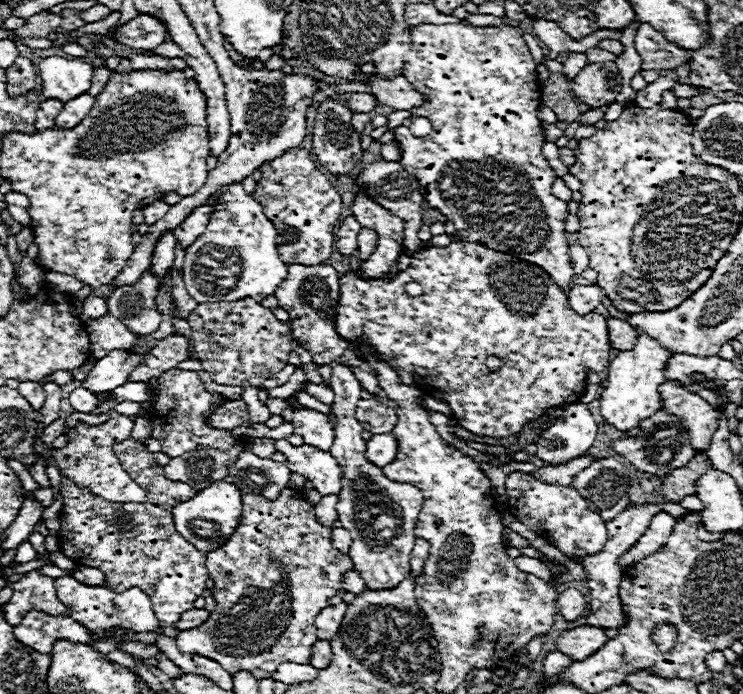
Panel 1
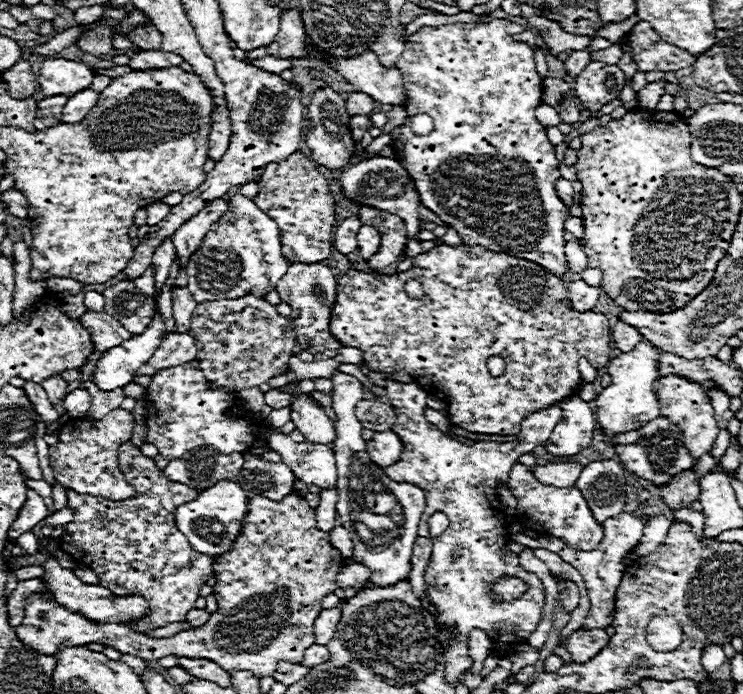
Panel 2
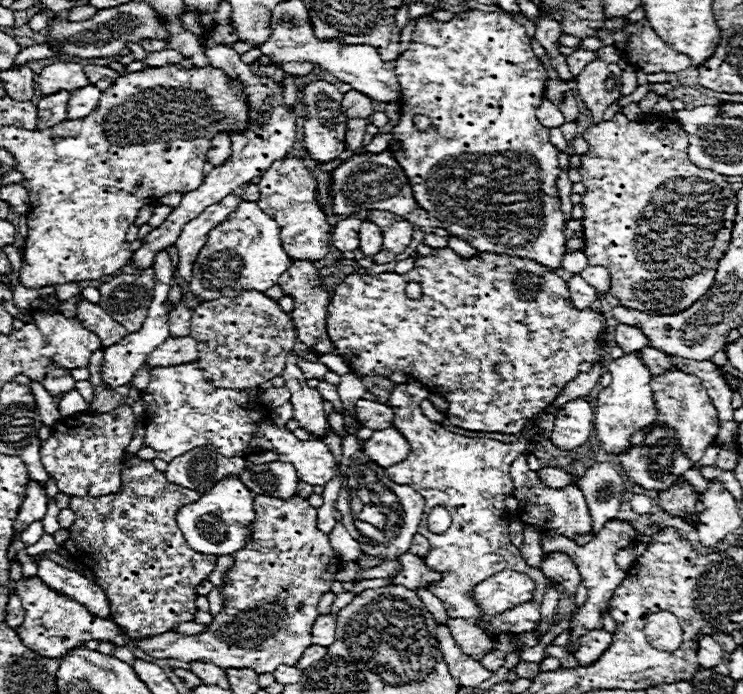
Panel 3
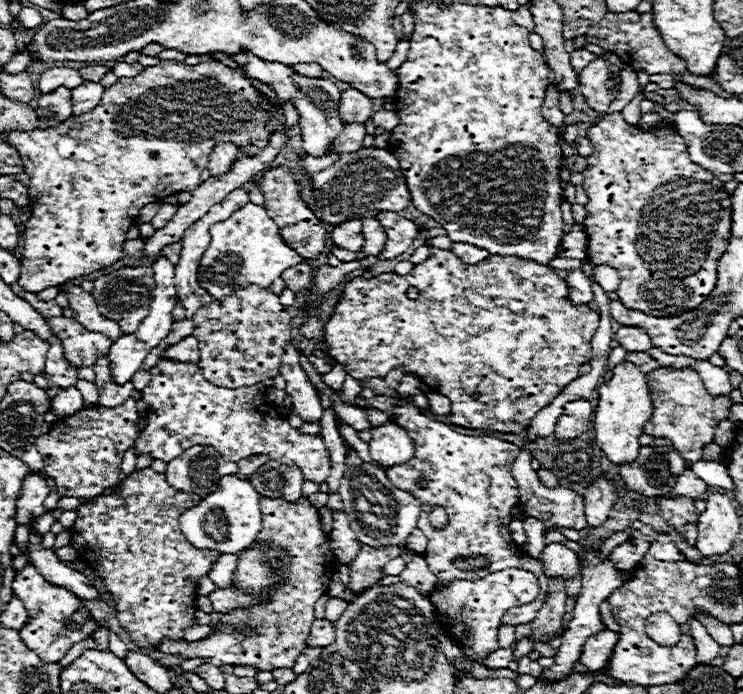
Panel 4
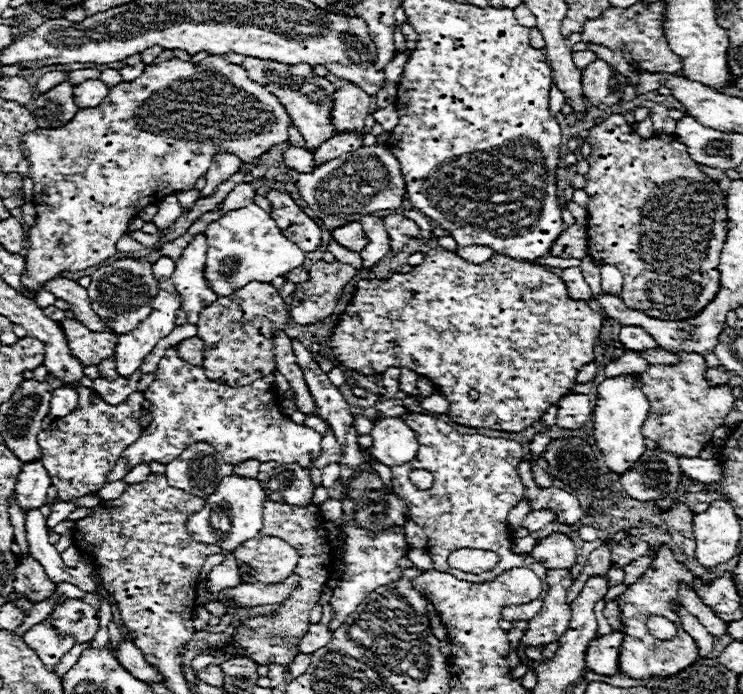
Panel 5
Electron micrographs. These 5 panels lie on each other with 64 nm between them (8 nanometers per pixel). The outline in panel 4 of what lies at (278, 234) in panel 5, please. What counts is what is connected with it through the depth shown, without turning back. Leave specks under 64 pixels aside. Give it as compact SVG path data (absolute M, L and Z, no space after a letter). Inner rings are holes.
M248 202L230 218L210 226L210 246L200 262L200 282L210 280L212 284L202 286L216 298L230 296L236 288L246 288L248 284L268 288L286 268L292 268L302 260L304 258L282 240L278 226L266 214L266 210Z

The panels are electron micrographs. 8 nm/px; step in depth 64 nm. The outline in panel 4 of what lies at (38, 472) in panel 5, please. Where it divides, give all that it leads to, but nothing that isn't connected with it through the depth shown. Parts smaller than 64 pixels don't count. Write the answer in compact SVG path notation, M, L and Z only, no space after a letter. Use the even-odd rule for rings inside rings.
M28 472L22 482L20 496L16 500L16 522L30 524L32 518L42 516L46 496L48 496L46 480L36 472Z

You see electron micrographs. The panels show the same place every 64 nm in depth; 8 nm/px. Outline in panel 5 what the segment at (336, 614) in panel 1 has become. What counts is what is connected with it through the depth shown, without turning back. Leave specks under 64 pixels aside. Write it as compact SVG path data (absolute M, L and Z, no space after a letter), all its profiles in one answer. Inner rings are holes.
M312 624L308 634L300 640L300 652L302 654L312 654L318 648L322 648L324 644L328 644L328 640L332 640L332 634L328 632L328 626Z

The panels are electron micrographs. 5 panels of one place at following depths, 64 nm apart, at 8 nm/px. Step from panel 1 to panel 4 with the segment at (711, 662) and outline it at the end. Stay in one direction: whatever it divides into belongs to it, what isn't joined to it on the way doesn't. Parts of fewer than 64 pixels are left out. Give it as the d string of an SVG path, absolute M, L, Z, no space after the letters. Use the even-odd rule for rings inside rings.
M690 618L688 626L690 626L690 636L694 638L694 644L696 644L698 662L700 664L710 664L718 656L718 650L720 650L718 644L710 638L706 628L696 618Z

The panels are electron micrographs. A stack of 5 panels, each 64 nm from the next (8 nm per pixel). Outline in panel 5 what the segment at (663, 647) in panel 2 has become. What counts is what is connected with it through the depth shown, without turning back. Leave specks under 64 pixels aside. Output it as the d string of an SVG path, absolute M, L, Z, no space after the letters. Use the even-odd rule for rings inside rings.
M654 616L650 622L648 622L648 630L652 636L660 638L660 640L670 640L672 636L676 636L676 624L662 618L662 616Z

